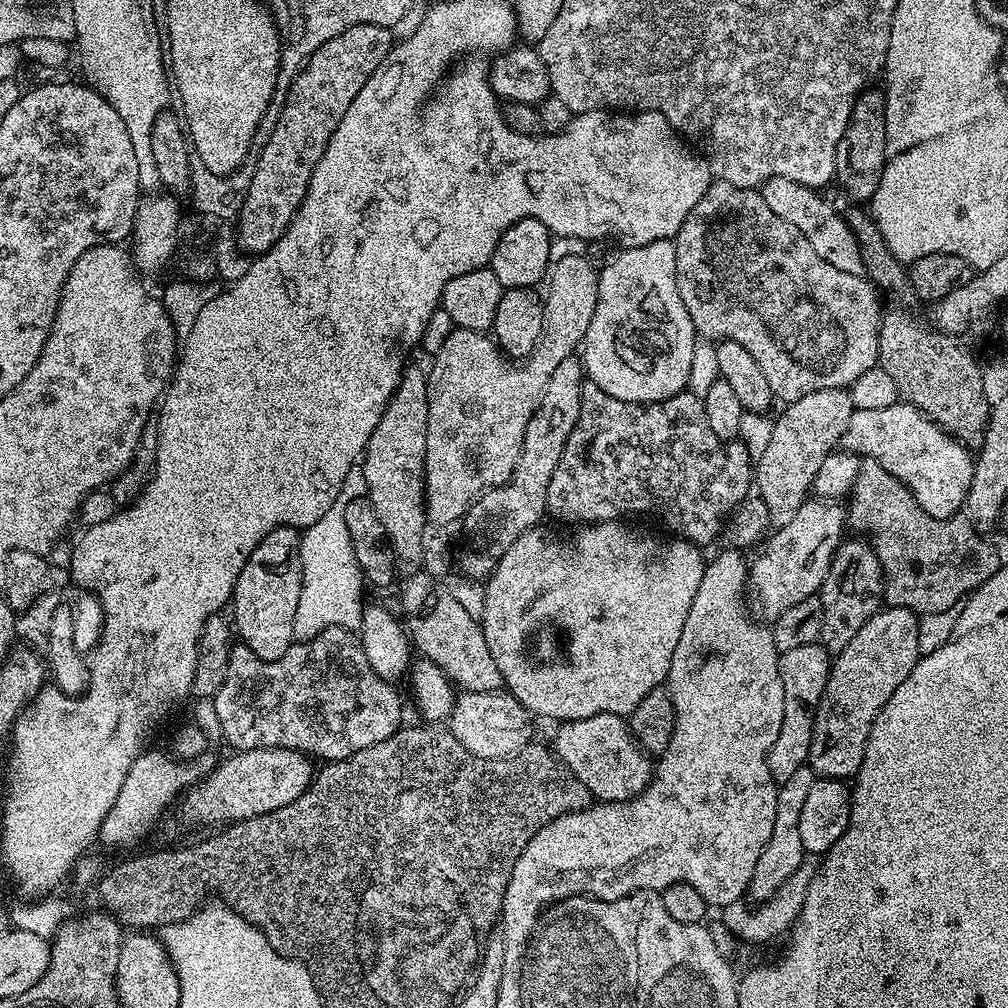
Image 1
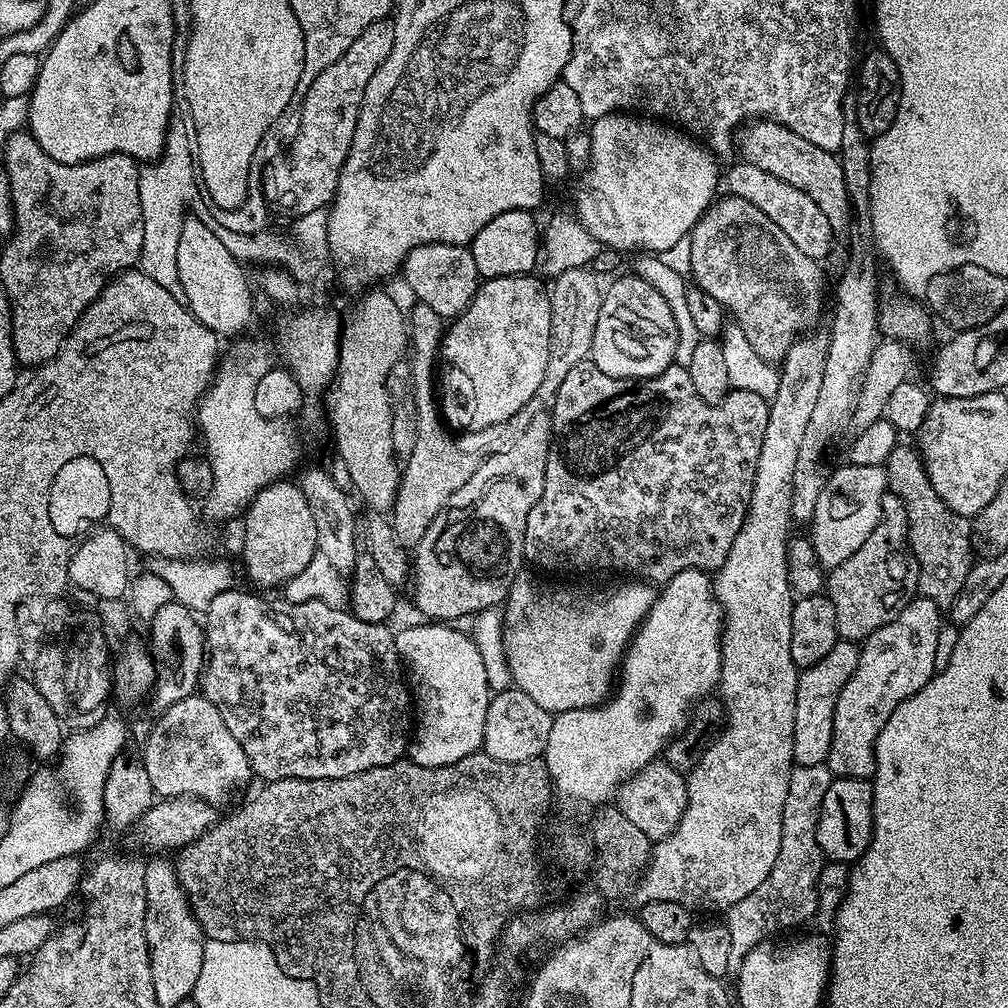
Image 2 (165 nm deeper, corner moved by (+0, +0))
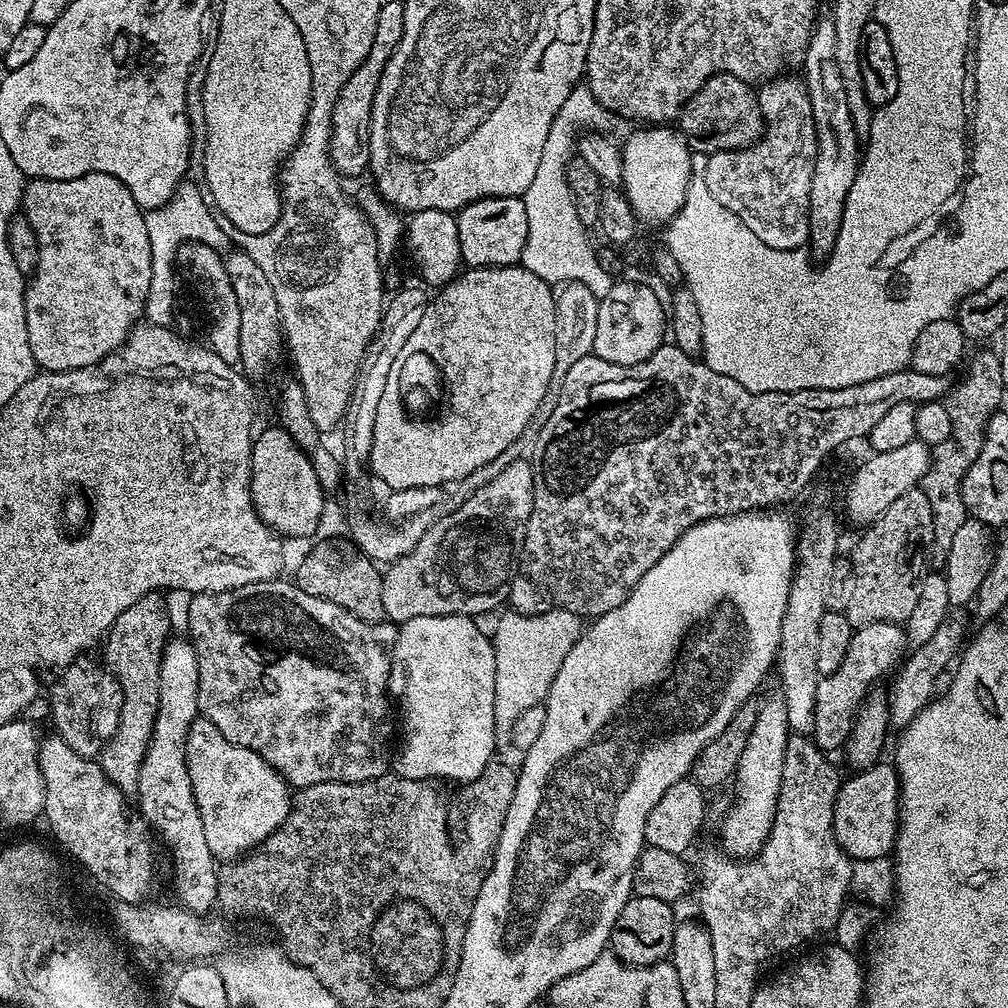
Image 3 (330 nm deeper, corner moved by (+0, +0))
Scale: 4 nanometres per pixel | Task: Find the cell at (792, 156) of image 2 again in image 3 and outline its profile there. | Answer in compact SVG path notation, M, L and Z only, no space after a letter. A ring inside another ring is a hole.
M725 72L710 76L684 103L678 117L678 131L688 139L689 148L696 154L748 148L763 136L765 127L757 89L749 81Z

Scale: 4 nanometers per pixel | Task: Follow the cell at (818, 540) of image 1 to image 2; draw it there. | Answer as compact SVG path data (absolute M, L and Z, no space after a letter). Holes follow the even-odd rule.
M851 462L845 463L845 465L845 468L838 469L833 476L831 473L825 479L822 494L818 494L818 506L814 506L814 514L810 521L812 550L817 561L825 570L837 568L842 562L846 562L846 558L850 558L850 554L854 554L854 550L858 550L858 546L862 546L862 542L866 542L866 538L870 538L870 534L874 534L874 526L878 526L880 521L882 498L888 491L888 479L883 467L858 466Z

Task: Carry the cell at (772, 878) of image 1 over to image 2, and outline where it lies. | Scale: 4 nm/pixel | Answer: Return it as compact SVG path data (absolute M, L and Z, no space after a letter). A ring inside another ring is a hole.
M827 763L818 766L802 766L796 764L790 774L790 790L786 790L786 806L782 806L782 846L778 850L778 858L774 862L774 870L766 874L766 882L754 890L754 894L746 894L742 902L733 904L726 912L726 925L730 934L730 965L739 965L740 960L754 946L764 940L784 934L787 928L796 928L799 924L811 921L816 912L816 882L820 877L822 853L816 837L818 814L822 806L822 798L826 798L826 790L830 790L830 782L834 779Z

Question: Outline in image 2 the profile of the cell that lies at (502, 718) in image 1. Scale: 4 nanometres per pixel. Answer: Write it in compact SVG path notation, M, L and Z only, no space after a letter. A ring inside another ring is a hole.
M509 686L503 692L495 693L488 701L482 751L498 762L511 764L521 764L543 757L553 719L553 713L542 710L542 706L538 706L538 702L530 698L530 694L515 686Z

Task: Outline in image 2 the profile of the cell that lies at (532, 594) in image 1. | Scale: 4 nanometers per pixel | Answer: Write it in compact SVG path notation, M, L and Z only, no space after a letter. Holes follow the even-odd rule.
M527 574L517 576L502 605L504 653L512 684L530 694L542 710L553 714L575 708L591 708L601 703L617 679L618 665L632 633L650 611L658 595L651 583L636 578L627 582L629 584L612 584L597 592L584 593L575 592L572 588L543 588Z

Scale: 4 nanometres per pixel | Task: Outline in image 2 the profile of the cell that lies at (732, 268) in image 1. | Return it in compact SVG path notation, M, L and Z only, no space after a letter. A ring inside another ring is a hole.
M731 194L721 195L708 205L687 239L690 242L690 276L696 279L693 280L695 287L706 290L710 298L718 298L742 334L746 334L746 342L754 346L754 354L769 362L783 361L793 340L797 339L796 328L811 318L812 307L820 296L820 268L816 265L819 263L802 254L802 250L798 250L798 246L794 246L762 210L746 202L746 198Z

